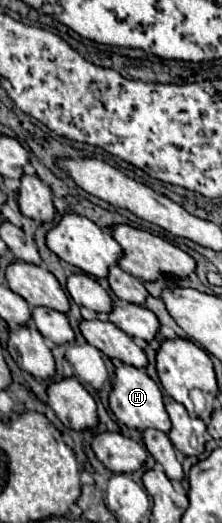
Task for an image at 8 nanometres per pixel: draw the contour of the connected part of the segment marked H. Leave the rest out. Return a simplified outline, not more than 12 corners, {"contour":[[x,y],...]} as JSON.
{"contour":[[116,367],[110,409],[138,431],[172,429],[144,369]]}

